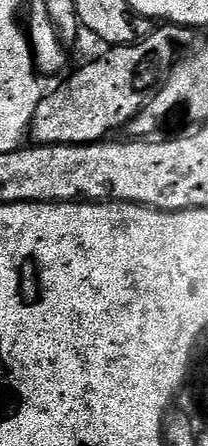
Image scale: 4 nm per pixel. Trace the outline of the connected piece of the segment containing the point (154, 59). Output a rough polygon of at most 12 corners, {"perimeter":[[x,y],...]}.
{"perimeter":[[157,26],[42,95],[31,136],[95,144],[132,125],[187,35]]}

